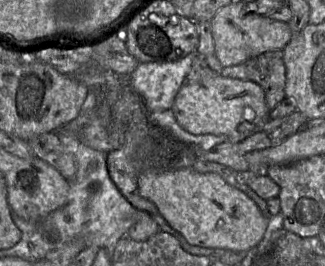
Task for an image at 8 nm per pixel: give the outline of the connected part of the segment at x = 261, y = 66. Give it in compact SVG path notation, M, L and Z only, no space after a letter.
M283 49L265 52L235 66L223 67L221 75L252 81L260 85L265 91L269 110L274 109L286 97L286 67Z

